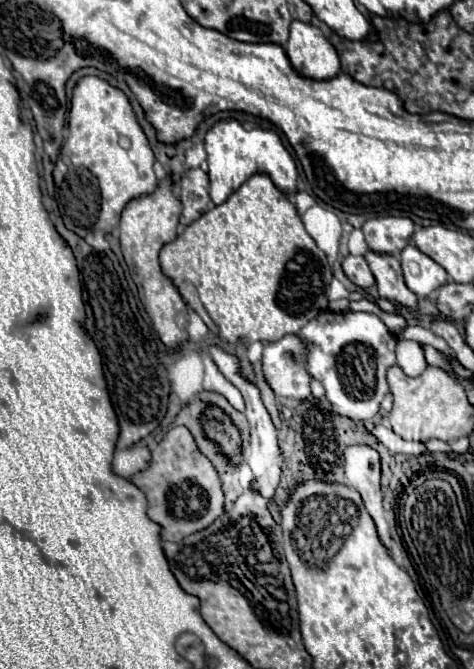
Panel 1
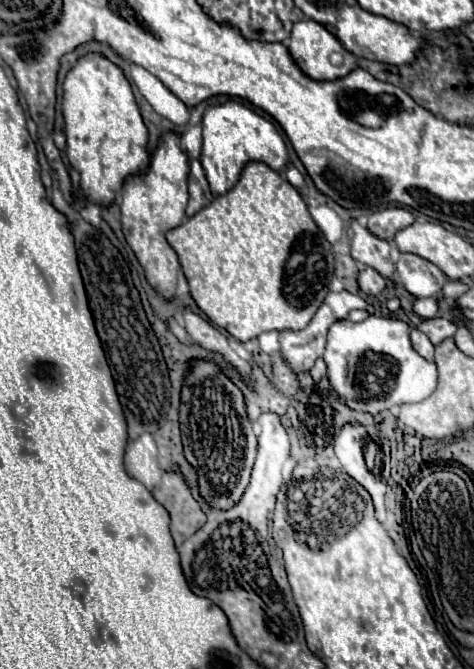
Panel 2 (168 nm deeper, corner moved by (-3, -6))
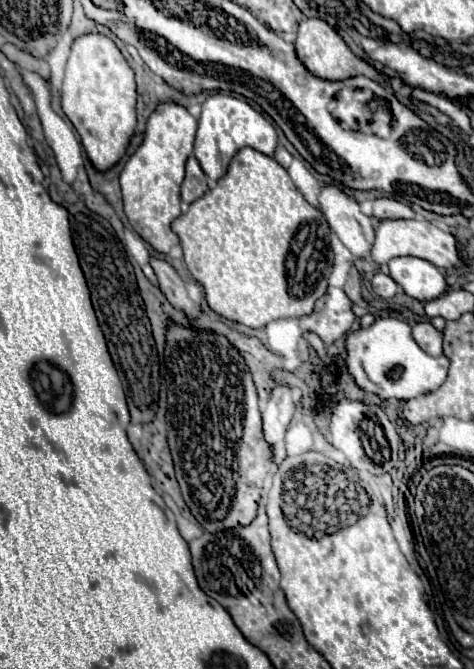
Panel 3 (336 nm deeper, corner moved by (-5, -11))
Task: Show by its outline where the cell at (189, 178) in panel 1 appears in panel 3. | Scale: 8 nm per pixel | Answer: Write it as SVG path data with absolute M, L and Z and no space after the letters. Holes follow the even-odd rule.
M194 157L188 159L186 163L186 179L182 183L182 201L184 203L194 203L196 199L200 199L204 193L208 191L208 185L206 185L206 175L204 171L200 169L198 161Z

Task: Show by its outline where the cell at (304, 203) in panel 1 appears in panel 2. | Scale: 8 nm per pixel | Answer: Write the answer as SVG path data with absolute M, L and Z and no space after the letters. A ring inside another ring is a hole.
M286 164L286 168L284 168L284 178L294 186L294 188L300 188L302 186L302 180L304 180L304 176L292 166L292 164Z

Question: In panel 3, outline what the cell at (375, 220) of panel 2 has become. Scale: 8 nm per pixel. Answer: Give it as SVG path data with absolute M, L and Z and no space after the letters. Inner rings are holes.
M376 199L374 201L374 219L384 221L384 219L414 219L414 211L394 199Z

